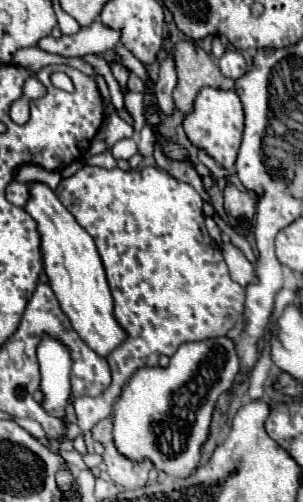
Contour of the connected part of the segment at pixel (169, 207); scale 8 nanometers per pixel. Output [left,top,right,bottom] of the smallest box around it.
[55,165,245,431]

